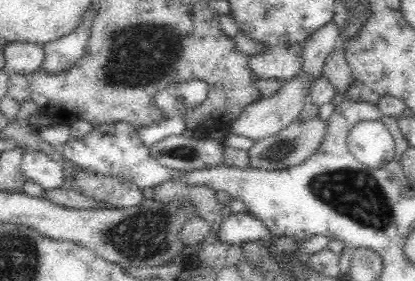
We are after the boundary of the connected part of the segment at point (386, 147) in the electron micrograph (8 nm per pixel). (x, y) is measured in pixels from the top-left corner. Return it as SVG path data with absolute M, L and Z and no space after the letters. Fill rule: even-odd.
M362 120L348 134L350 153L367 170L385 168L395 160L396 142L392 133L380 120Z

